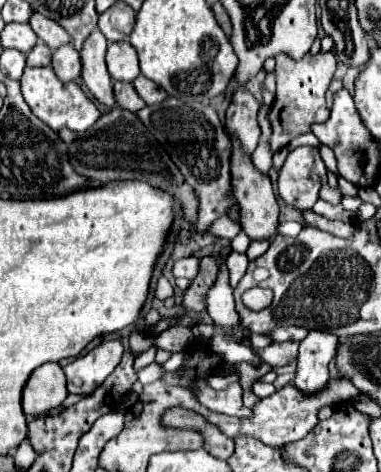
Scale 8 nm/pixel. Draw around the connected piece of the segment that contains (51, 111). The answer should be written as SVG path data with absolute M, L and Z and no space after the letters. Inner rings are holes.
M26 67L24 75L20 79L22 97L30 105L32 113L42 119L50 129L60 131L62 127L68 127L76 133L84 133L94 121L100 117L100 111L92 99L84 95L78 83L64 85L52 71L52 67Z

